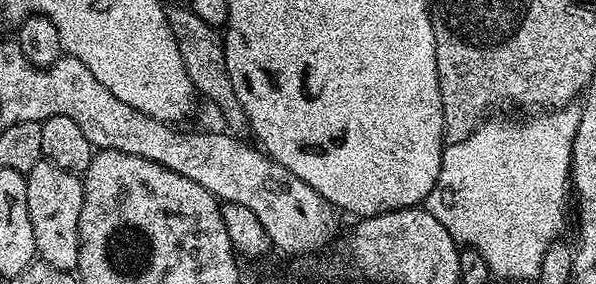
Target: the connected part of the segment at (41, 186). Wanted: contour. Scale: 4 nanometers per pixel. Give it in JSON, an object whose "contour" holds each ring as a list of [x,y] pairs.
{"contour":[[[42,159],[30,172],[25,173],[28,190],[28,210],[30,221],[34,224],[34,233],[39,242],[46,240],[45,245],[49,259],[54,262],[73,261],[78,254],[76,243],[76,222],[80,218],[82,205],[82,182],[73,172],[66,172]]]}

